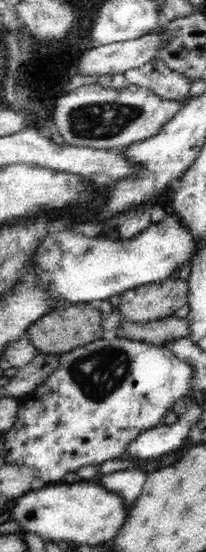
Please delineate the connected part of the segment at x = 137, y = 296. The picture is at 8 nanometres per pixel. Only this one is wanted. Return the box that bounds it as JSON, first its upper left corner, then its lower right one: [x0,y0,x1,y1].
[117,278,189,323]

